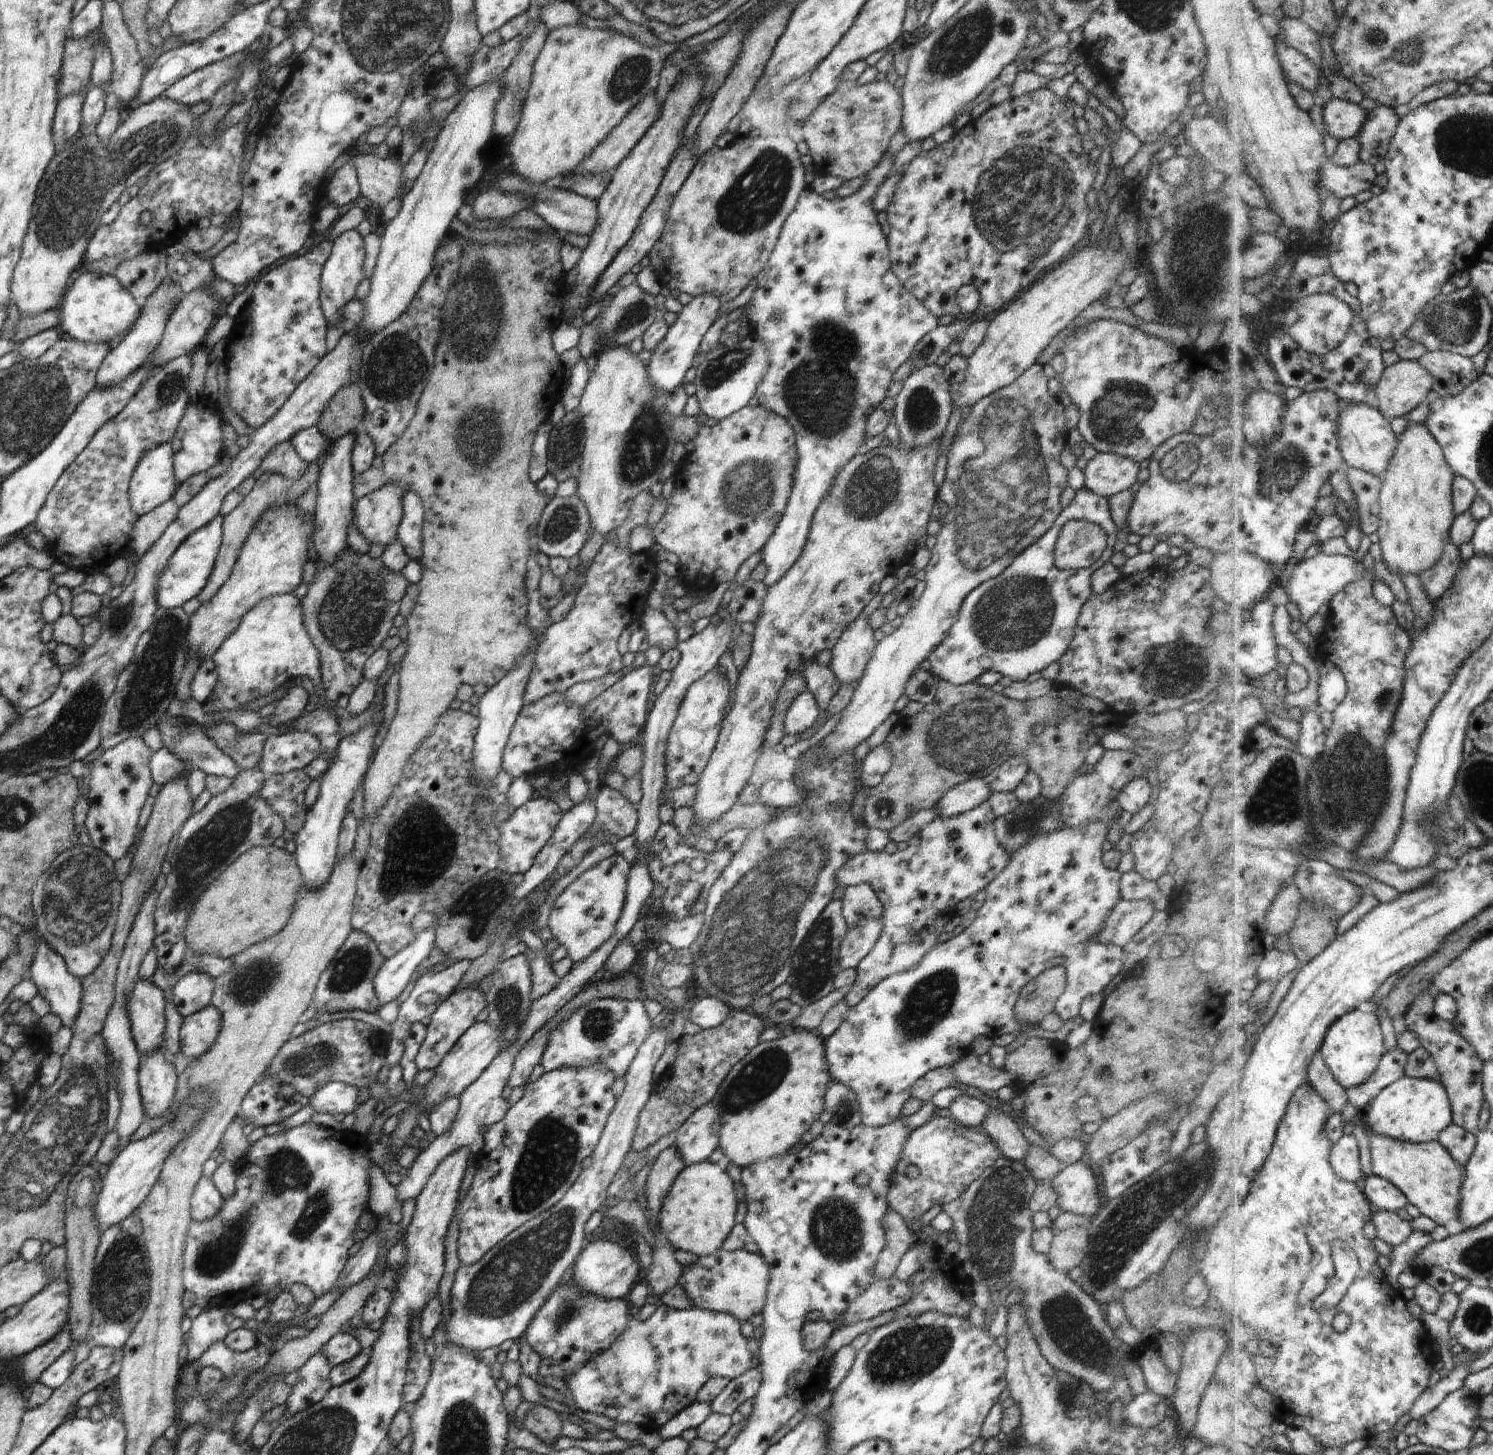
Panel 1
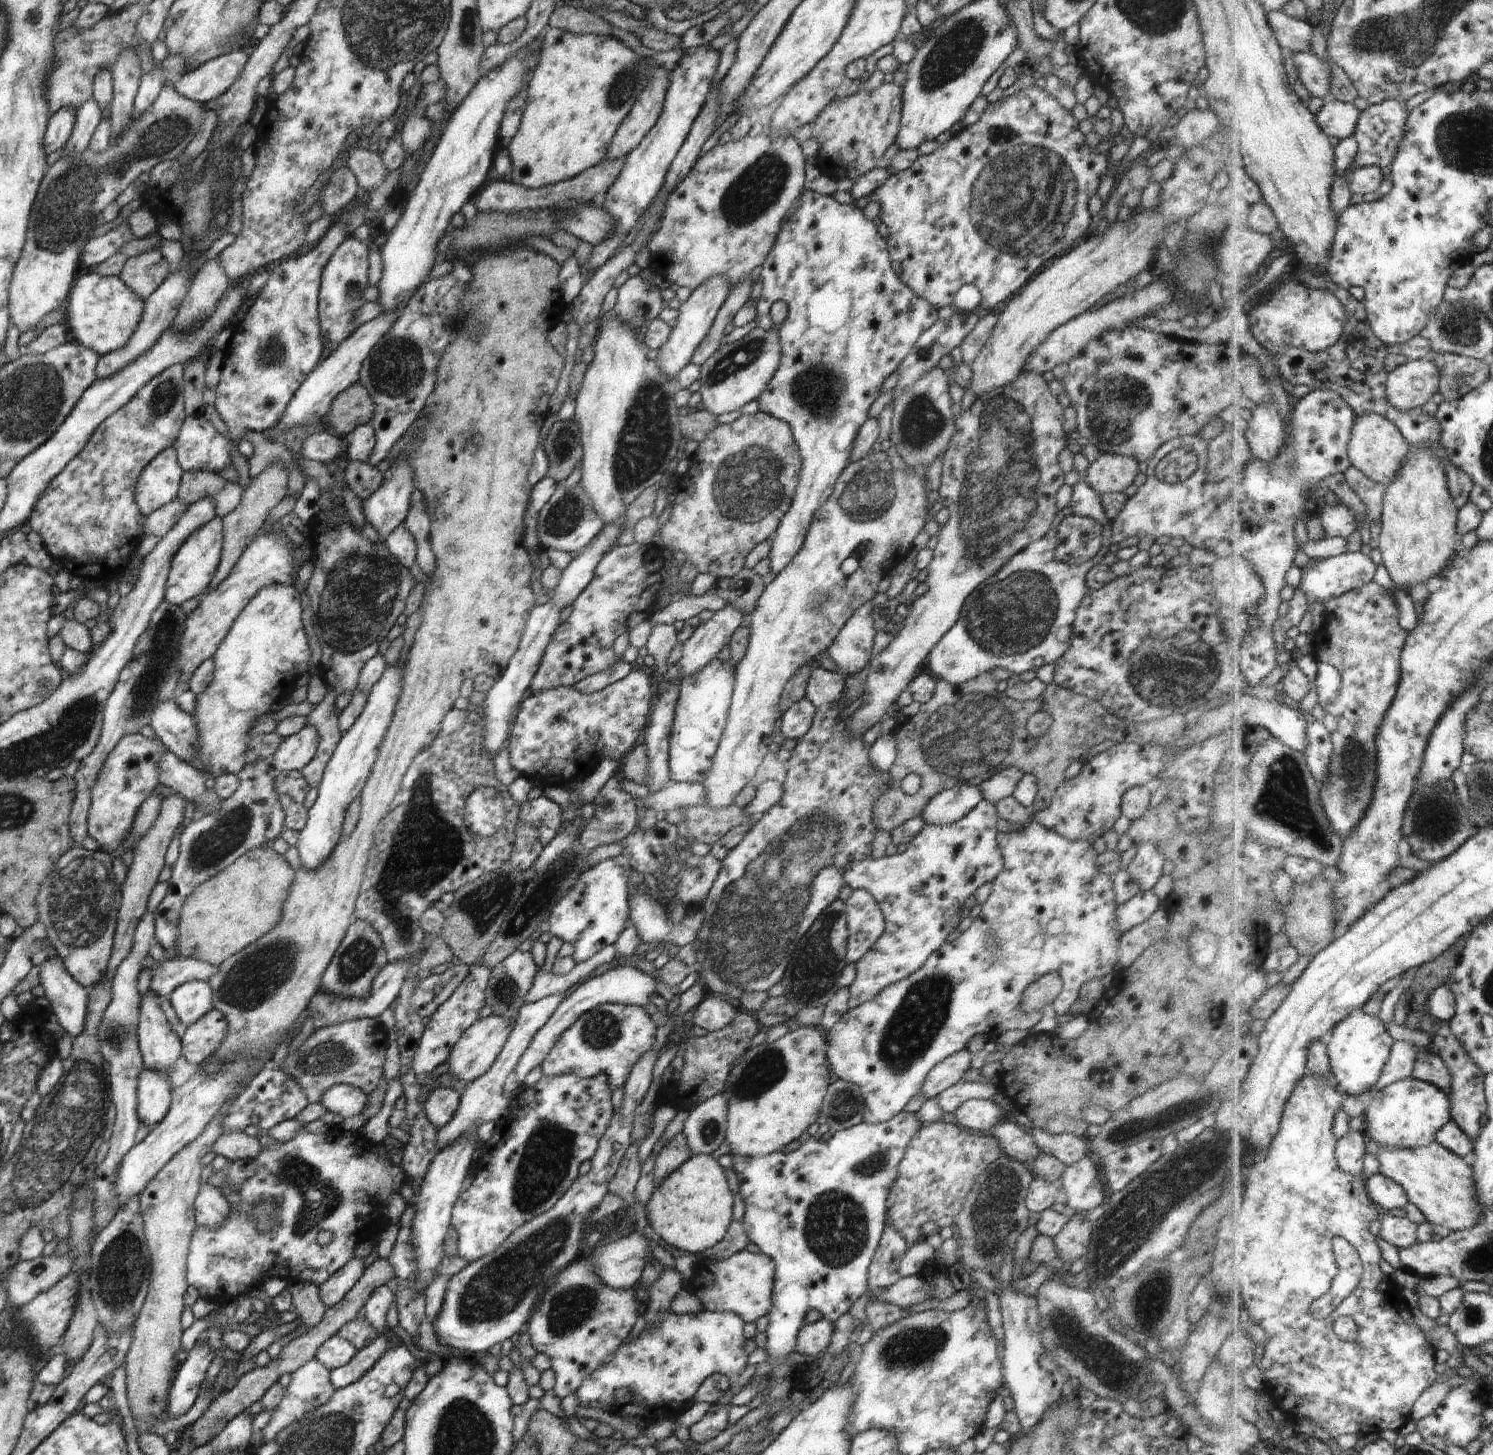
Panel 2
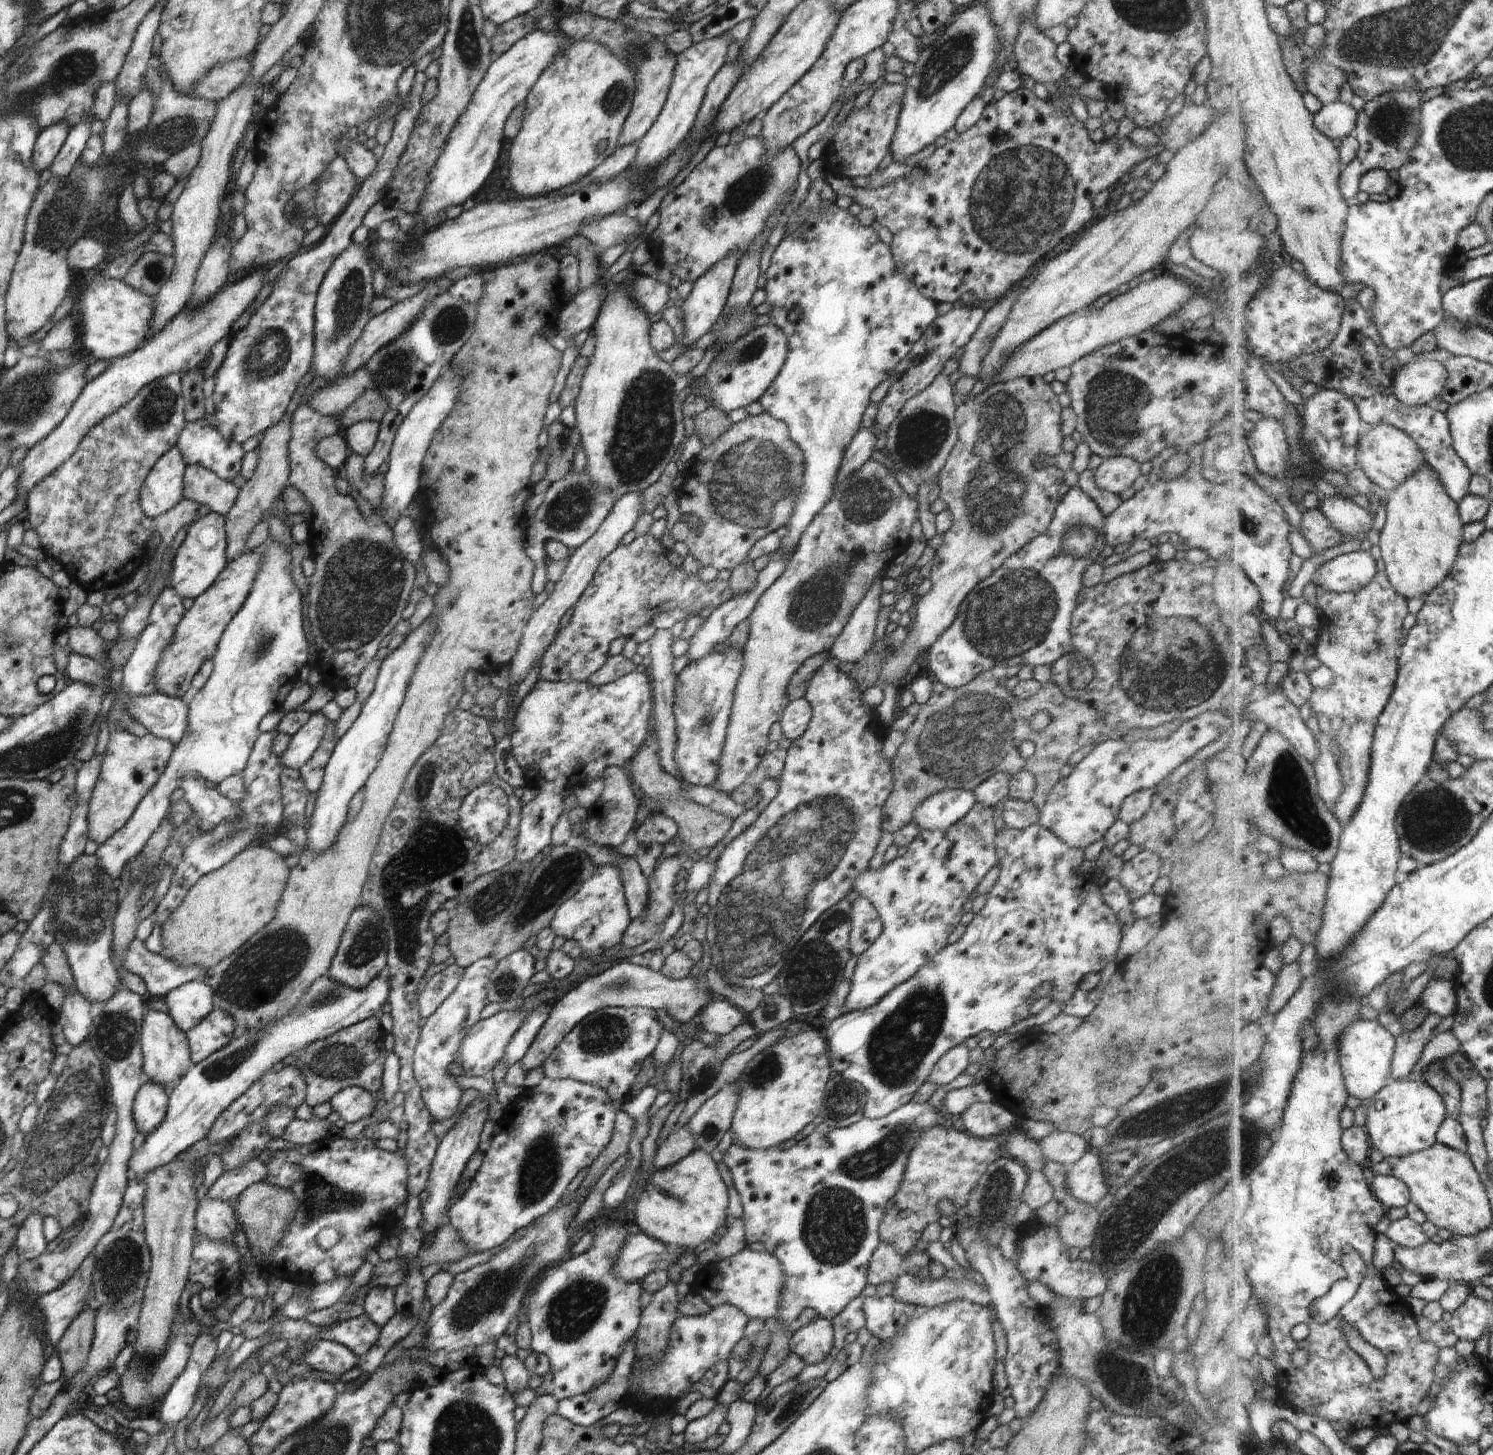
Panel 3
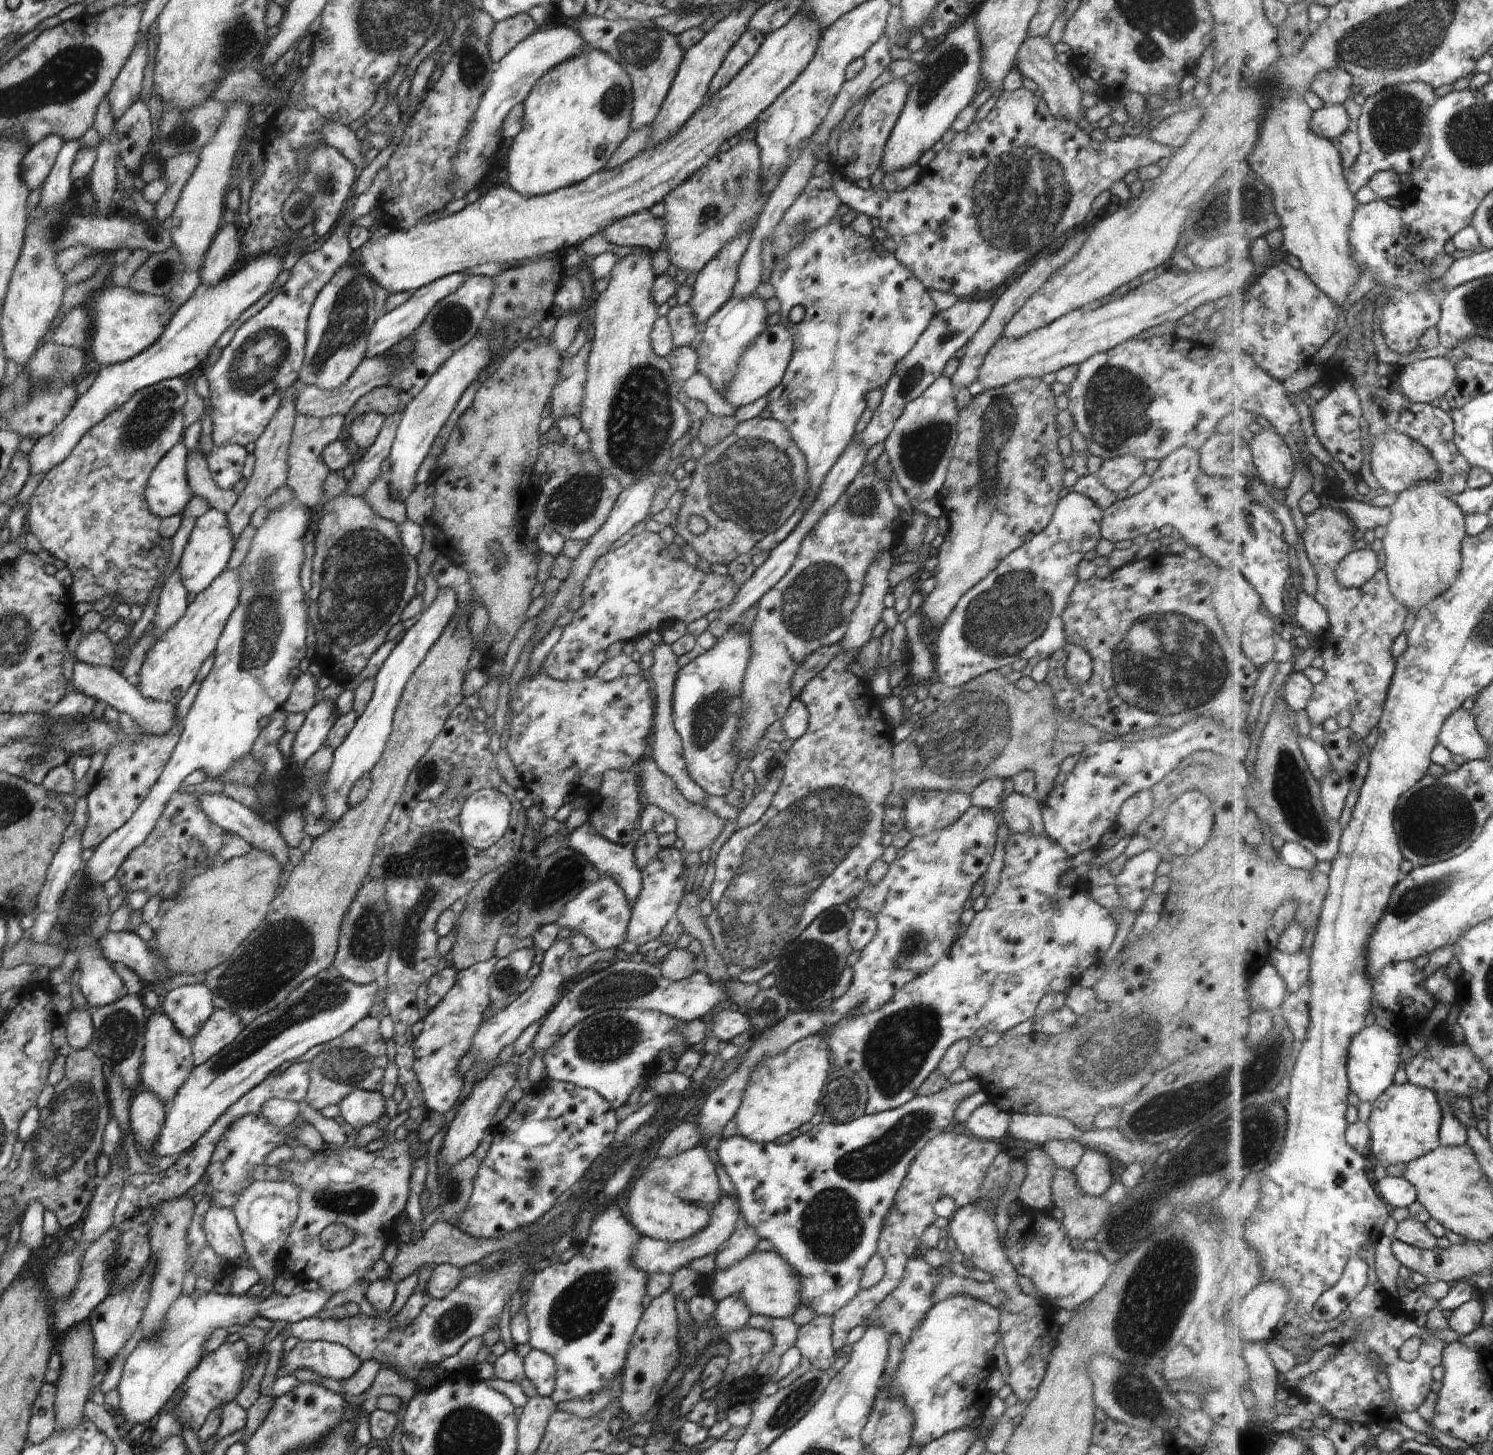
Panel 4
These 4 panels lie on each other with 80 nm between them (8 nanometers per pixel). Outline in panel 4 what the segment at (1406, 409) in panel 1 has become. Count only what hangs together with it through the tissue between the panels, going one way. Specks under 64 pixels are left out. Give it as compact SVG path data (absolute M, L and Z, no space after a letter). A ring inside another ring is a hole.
M1431 357L1429 359L1417 360L1400 369L1396 378L1396 386L1402 388L1405 395L1412 402L1432 403L1438 398L1445 397L1450 389L1456 384L1459 377L1457 364L1450 362L1445 357Z

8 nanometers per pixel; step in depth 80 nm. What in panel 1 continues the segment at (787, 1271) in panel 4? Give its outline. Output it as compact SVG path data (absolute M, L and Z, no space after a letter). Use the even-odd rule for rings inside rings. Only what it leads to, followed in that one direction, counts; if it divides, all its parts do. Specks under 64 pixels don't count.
M718 1249L716 1250L716 1252L713 1252L708 1256L698 1257L698 1260L696 1260L695 1264L693 1264L690 1267L682 1267L682 1270L682 1274L678 1279L678 1285L680 1285L686 1291L688 1298L691 1300L692 1308L712 1311L715 1313L731 1314L732 1316L734 1316L734 1318L737 1318L739 1321L746 1322L750 1320L750 1318L752 1318L754 1314L760 1314L760 1312L762 1312L762 1309L765 1307L767 1297L767 1286L770 1280L769 1264L766 1262L766 1259L758 1253L750 1253L749 1251L746 1251L744 1249L737 1249L735 1251L725 1251L723 1249Z

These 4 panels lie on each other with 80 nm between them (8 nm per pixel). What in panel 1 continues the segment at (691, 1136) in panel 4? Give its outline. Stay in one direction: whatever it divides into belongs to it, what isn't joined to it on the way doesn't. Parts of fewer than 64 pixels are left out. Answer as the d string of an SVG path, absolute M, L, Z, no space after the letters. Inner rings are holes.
M670 1145L665 1148L657 1157L647 1176L645 1183L645 1194L648 1201L648 1207L655 1223L658 1225L657 1216L664 1198L668 1194L675 1178L687 1164L681 1157L676 1145Z

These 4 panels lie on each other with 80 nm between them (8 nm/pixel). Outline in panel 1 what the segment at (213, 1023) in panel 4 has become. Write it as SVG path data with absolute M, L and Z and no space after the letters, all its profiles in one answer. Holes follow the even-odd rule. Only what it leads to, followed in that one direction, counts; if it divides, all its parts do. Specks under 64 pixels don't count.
M211 1004L201 1011L183 1017L179 1042L182 1054L197 1059L206 1054L221 1029L221 1014Z

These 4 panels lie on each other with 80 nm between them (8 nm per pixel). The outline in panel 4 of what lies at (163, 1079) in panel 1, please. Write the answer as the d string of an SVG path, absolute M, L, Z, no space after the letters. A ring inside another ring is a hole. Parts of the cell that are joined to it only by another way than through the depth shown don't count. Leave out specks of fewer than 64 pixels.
M143 1091L131 1102L129 1110L130 1130L135 1144L146 1152L153 1149L153 1143L164 1124L166 1106L151 1091Z

